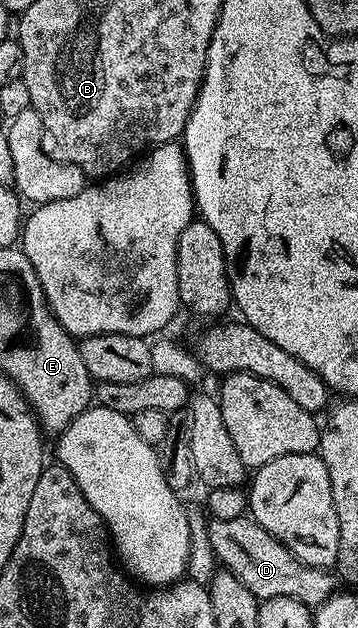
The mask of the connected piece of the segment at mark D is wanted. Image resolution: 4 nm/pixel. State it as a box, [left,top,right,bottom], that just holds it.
[209,516,336,607]

